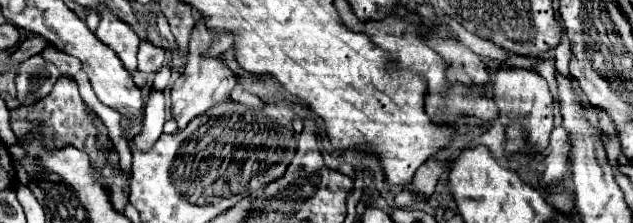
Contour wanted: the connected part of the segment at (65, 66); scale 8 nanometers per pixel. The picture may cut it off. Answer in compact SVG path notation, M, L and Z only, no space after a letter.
M49 46L41 56L43 56L43 58L47 58L47 60L51 60L51 62L61 70L61 74L63 74L63 76L73 78L73 76L81 70L81 60L77 60L75 56L67 54L67 52L55 50L53 46Z

